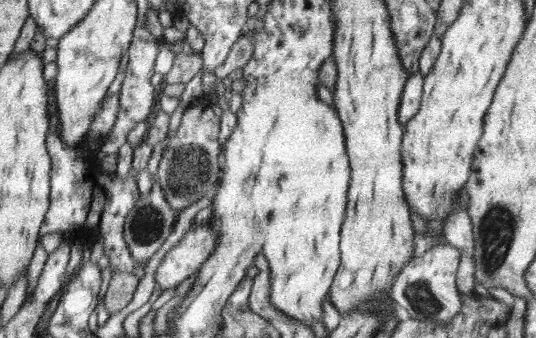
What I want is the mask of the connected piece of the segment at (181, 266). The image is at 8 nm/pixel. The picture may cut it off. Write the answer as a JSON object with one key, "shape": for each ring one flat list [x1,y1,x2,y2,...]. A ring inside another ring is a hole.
{"shape":[[209,222,190,228,182,239,163,257,155,273,156,288,177,286,195,273,215,251,218,234]]}

